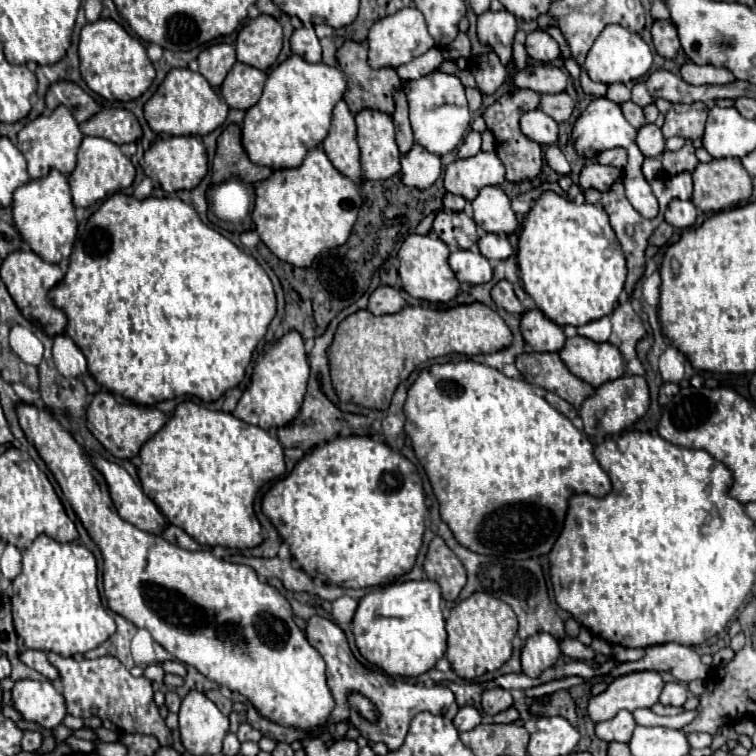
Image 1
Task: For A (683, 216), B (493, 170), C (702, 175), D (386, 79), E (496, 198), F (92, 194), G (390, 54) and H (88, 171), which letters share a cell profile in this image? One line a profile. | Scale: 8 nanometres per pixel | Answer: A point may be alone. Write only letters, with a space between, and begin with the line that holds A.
A
B
C
D
E
F H
G

